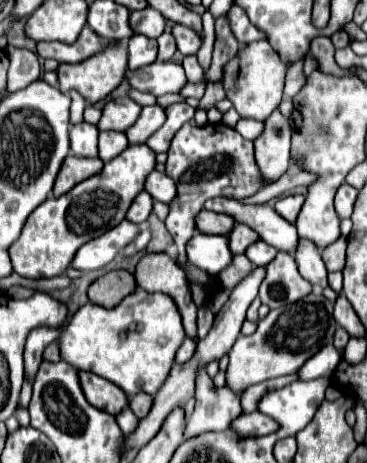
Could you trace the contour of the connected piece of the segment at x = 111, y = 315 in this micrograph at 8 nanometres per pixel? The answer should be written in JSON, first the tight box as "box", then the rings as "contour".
{"box":[59,290,183,396],"contour":[[[135,290],[115,308],[103,308],[91,302],[83,304],[63,326],[59,352],[61,358],[77,370],[89,370],[117,384],[127,396],[137,392],[153,396],[163,384],[163,378],[167,378],[175,362],[175,350],[181,346],[183,338],[183,324],[175,302],[171,302],[167,294]]]}

